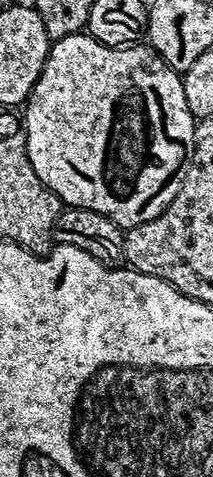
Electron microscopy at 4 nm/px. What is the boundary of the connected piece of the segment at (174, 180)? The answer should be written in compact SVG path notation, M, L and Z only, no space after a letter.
M84 31L64 37L60 41L51 42L46 63L34 83L32 93L23 106L22 120L24 122L24 133L28 136L26 139L28 158L38 175L38 179L42 179L45 187L56 194L65 206L73 209L98 211L98 215L106 215L115 225L121 227L146 223L150 219L162 215L162 211L166 211L166 207L172 202L174 195L178 195L179 180L184 175L190 152L194 147L194 131L197 122L197 118L192 116L190 107L186 103L186 91L181 74L177 70L171 69L157 55L155 49L144 43L110 47L98 43Z

